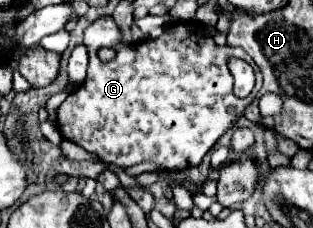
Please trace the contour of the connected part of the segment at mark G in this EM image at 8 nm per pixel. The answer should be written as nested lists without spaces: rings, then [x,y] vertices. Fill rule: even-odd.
[[[102,17],[94,21],[84,33],[84,45],[90,53],[88,75],[84,83],[74,89],[56,109],[56,125],[62,137],[80,145],[88,153],[98,155],[102,161],[122,169],[128,169],[142,161],[156,161],[166,171],[184,171],[200,165],[202,157],[234,125],[234,121],[244,113],[246,105],[252,103],[262,87],[262,73],[256,63],[252,63],[250,55],[246,55],[246,51],[228,45],[218,47],[210,37],[202,33],[202,29],[204,27],[196,23],[170,25],[158,41],[144,41],[138,47],[126,47],[120,43],[120,29],[116,27],[114,19]],[[102,47],[114,47],[116,57],[112,61],[100,61],[96,53]],[[230,57],[246,61],[256,73],[256,85],[252,93],[244,99],[238,99],[232,93],[234,79],[228,71]]]

